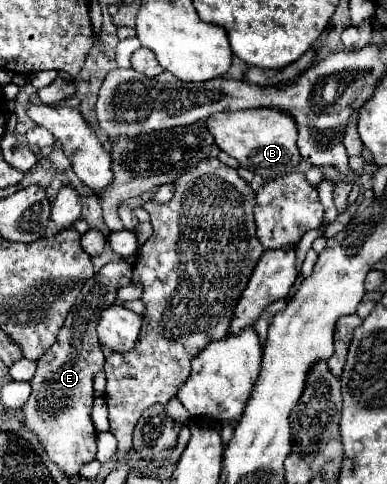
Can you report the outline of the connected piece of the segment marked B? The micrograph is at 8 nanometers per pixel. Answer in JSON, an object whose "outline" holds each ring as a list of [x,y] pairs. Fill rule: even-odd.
{"outline":[[[246,109],[246,111],[222,111],[214,113],[204,121],[206,129],[212,133],[214,143],[234,157],[240,167],[256,175],[286,175],[296,163],[300,163],[300,153],[296,147],[298,131],[294,119],[276,109]]]}

